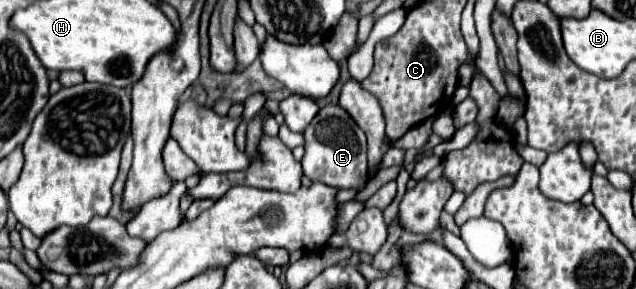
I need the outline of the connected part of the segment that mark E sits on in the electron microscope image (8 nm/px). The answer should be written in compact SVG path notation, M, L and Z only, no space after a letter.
M326 105L304 133L304 175L316 183L336 189L362 189L368 183L368 153L364 131L340 105Z

